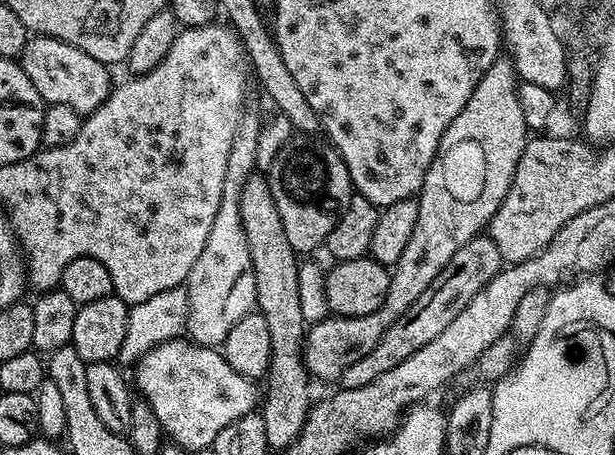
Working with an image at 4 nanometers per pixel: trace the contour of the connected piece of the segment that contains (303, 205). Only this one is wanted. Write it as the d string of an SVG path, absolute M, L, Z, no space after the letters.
M297 135L294 141L289 141L273 157L269 165L267 180L269 190L275 199L275 207L279 207L279 219L283 219L283 232L291 247L299 255L309 255L312 249L320 250L324 246L327 235L331 235L331 227L339 223L347 203L355 196L353 180L347 171L347 163L338 155L336 149L328 140L320 139L313 135Z

